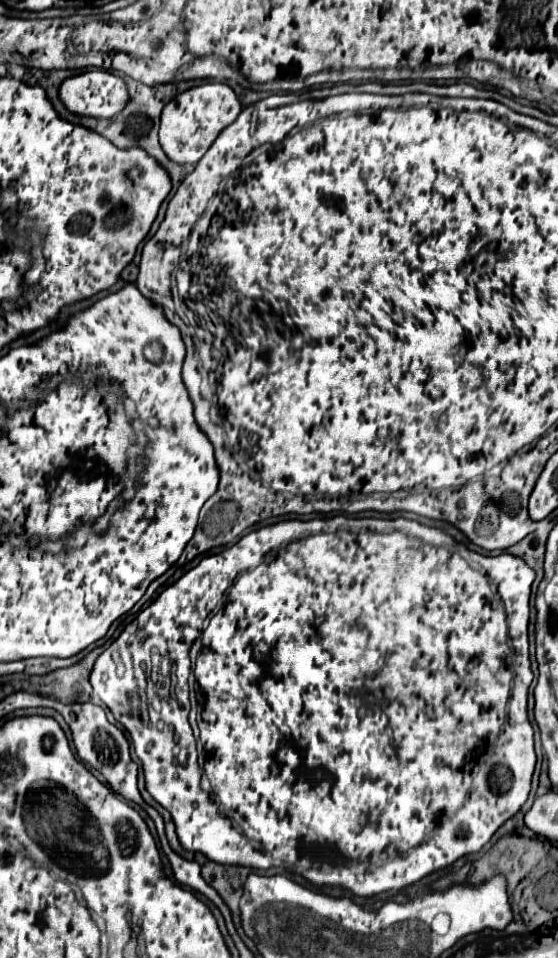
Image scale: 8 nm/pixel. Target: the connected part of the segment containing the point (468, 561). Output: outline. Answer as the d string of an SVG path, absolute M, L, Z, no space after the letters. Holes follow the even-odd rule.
M335 516L307 522L285 520L253 530L231 548L203 558L193 570L163 590L159 598L151 602L131 624L127 624L121 636L95 660L91 686L101 702L111 710L115 720L129 732L135 756L141 760L145 772L147 792L165 810L169 810L179 842L185 850L201 852L219 864L237 864L263 870L275 866L285 870L295 868L293 872L313 872L307 874L307 878L313 878L315 884L335 884L351 890L357 896L399 890L439 868L453 864L457 858L469 852L479 852L491 840L497 828L519 812L529 796L531 776L537 760L533 750L533 728L527 718L527 688L533 680L527 642L529 594L533 580L535 572L523 560L507 552L495 558L479 556L464 544L453 540L443 528L427 528L405 518L355 520L347 516ZM205 616L211 616L211 620L203 630ZM199 634L203 648L195 664L195 676L205 708L199 730L207 752L205 774L211 782L211 794L201 788L195 736L187 720L191 710L187 690L187 676L191 672L189 650ZM483 752L485 766L481 766L479 760ZM233 774L237 774L235 780L231 780Z

